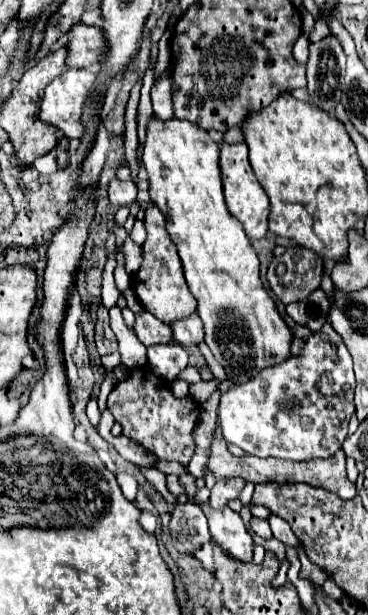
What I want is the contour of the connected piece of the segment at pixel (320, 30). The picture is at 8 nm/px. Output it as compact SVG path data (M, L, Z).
M322 16L316 24L314 24L314 30L312 30L312 34L310 34L310 42L320 42L322 38L326 38L326 36L330 36L332 32L330 32L330 26L328 26L328 22L326 22L326 18Z

